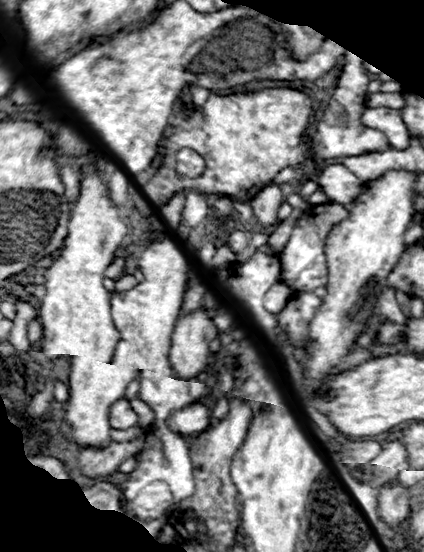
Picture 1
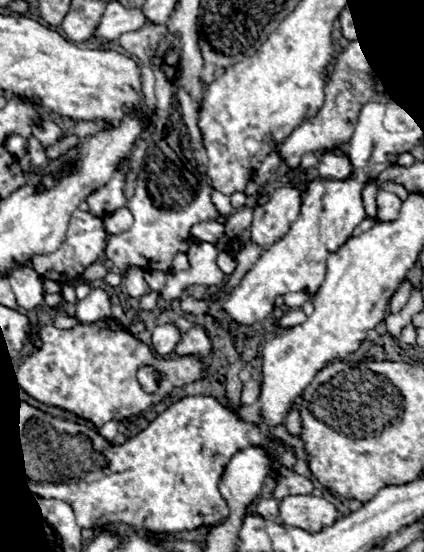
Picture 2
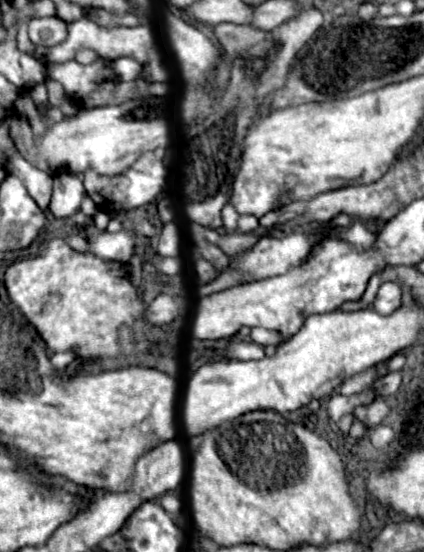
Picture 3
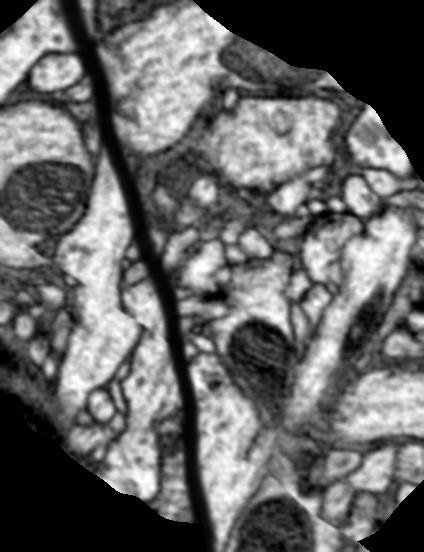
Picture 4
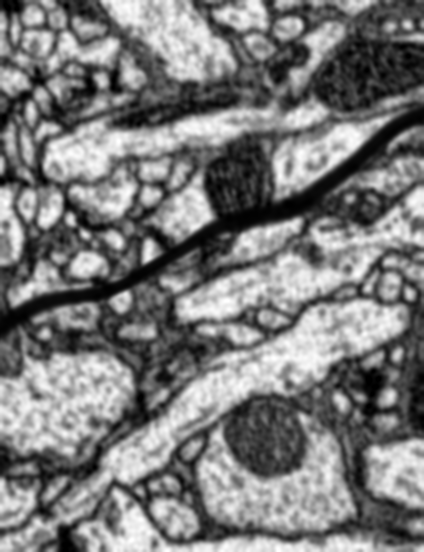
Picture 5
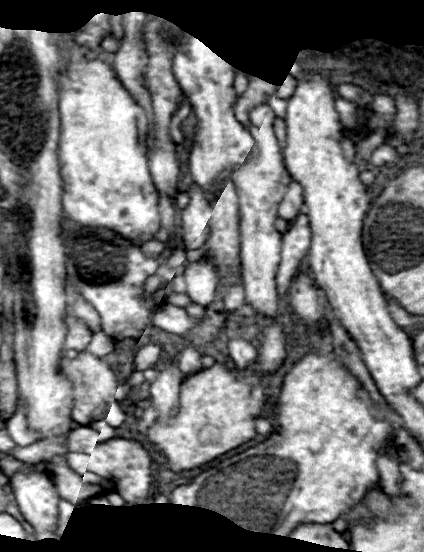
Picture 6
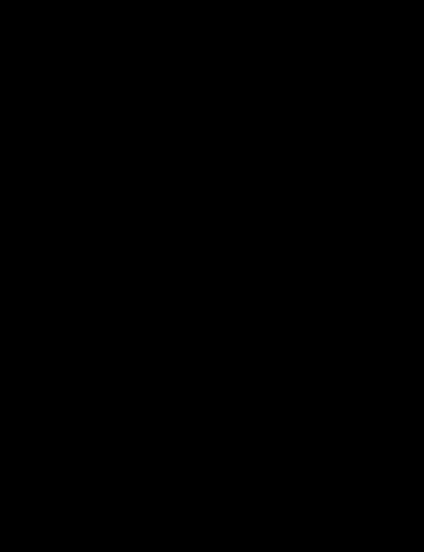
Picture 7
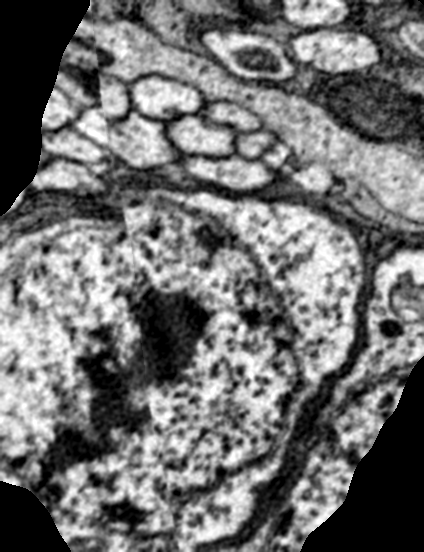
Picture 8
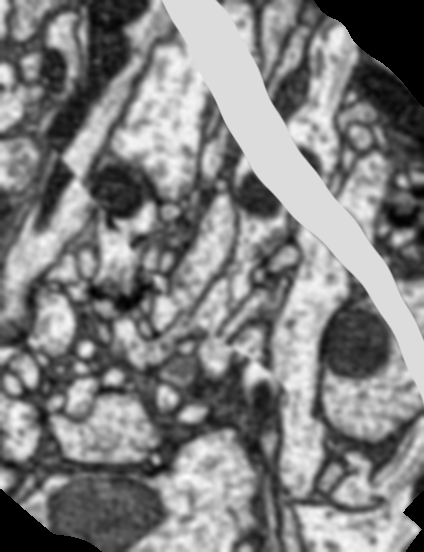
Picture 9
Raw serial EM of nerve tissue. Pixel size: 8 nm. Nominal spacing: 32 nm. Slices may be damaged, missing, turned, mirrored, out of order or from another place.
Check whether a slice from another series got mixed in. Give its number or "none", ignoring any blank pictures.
8

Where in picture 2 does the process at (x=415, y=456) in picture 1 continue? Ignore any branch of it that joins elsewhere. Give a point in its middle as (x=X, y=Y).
(x=83, y=17)

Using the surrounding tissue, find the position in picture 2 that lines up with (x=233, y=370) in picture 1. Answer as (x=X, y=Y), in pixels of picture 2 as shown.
(x=259, y=170)

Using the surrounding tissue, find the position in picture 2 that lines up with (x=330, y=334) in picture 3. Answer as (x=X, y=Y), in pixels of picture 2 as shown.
(x=354, y=264)

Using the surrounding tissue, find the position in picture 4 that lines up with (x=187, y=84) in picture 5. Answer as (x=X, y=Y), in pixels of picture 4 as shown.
(x=358, y=380)

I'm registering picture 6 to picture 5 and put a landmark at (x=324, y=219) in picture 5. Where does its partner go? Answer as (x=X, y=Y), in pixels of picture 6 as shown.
(x=194, y=165)

